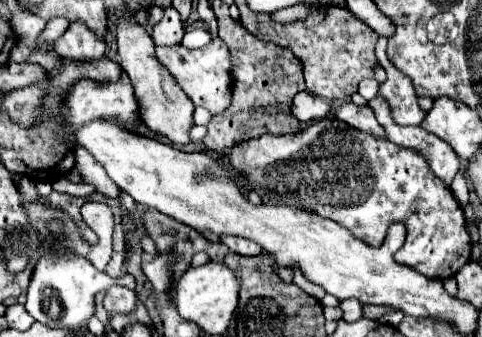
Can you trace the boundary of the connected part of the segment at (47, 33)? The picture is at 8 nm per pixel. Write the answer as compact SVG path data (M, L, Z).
M57 16L57 18L51 18L43 30L43 34L39 36L39 40L55 40L57 36L61 36L65 30L69 28L69 20L63 18L63 16Z

